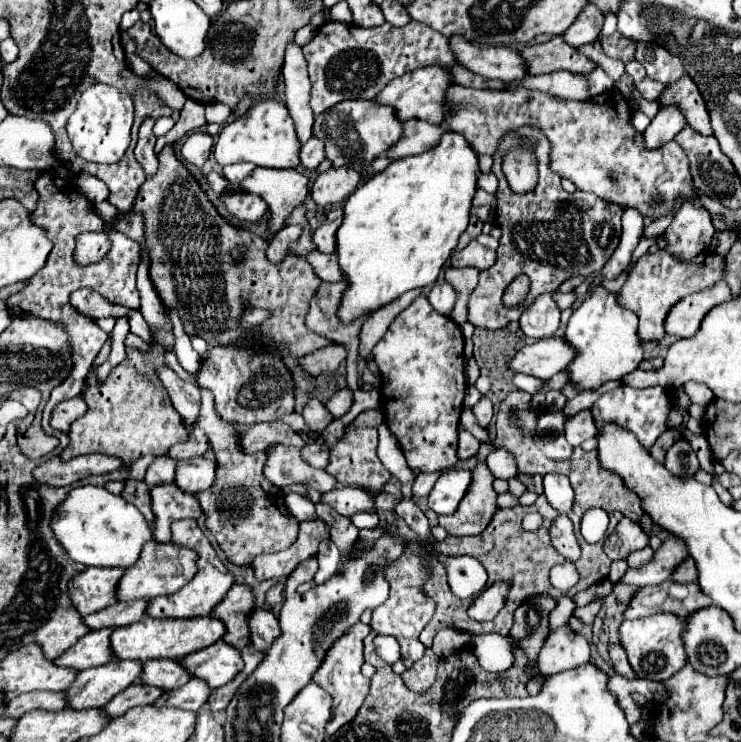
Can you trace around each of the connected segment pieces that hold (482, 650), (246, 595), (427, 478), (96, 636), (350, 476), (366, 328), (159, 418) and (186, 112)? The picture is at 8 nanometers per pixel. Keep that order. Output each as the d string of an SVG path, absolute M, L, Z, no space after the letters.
M479 634L467 642L467 648L475 654L479 666L487 672L503 672L513 664L511 648L515 648L511 636L501 638L499 634Z
M235 584L229 594L211 610L211 616L225 622L229 642L235 648L245 648L251 644L251 628L249 628L249 614L255 610L255 596L251 586Z
M442 472L419 473L414 480L413 495L427 497L441 474Z
M105 628L105 630L93 630L85 634L71 650L67 650L61 658L57 658L55 664L87 670L115 660L115 654L111 650L113 630L115 628Z
M361 428L345 432L345 444L331 448L329 474L335 474L341 484L357 484L371 490L381 490L391 478L377 458L378 432L376 428Z
M409 290L405 292L403 296L399 296L397 300L389 302L387 306L379 308L375 314L369 316L369 320L363 324L363 330L361 330L361 346L359 346L359 352L371 360L371 348L383 338L383 334L387 332L389 324L393 322L393 318L407 306L411 304L421 292L419 290Z
M153 342L153 352L145 354L135 348L127 348L127 360L113 368L103 384L97 384L95 376L89 376L89 388L83 398L89 406L87 414L71 424L69 446L61 452L61 460L67 462L83 454L107 454L123 462L133 464L141 456L163 456L177 442L187 442L187 428L177 414L165 388L155 378L155 366L163 364L161 346Z
M187 98L185 106L183 106L183 112L181 112L181 118L175 122L175 126L167 134L157 138L154 148L155 152L159 153L163 149L163 146L171 144L171 142L177 142L187 132L199 130L205 124L207 124L207 120L205 120L205 104L199 102L199 100Z

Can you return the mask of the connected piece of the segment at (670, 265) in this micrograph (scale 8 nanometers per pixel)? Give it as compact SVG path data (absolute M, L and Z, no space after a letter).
M657 250L655 254L647 252L637 260L635 268L627 276L623 288L619 290L619 302L639 316L639 338L643 342L661 340L665 336L665 318L669 310L681 298L699 292L707 286L713 286L715 282L723 280L723 276L725 276L725 258L709 250L697 254L691 260L679 260L667 250Z

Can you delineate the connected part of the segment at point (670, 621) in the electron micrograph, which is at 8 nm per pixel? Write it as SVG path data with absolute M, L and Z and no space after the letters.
M657 614L637 620L625 620L621 624L621 646L627 650L629 664L633 666L639 678L649 678L655 682L663 682L679 672L687 664L683 632L687 622L679 620L675 614Z

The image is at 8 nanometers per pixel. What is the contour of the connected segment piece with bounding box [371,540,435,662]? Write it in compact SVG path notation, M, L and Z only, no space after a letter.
M411 540L405 544L403 554L397 560L389 562L389 566L385 566L385 580L389 582L389 598L379 608L373 610L371 618L371 628L377 634L389 634L397 638L401 646L401 658L409 662L415 662L423 656L425 646L419 642L419 634L435 612L435 602L423 592L423 586L433 572L421 548L423 546L417 540Z

